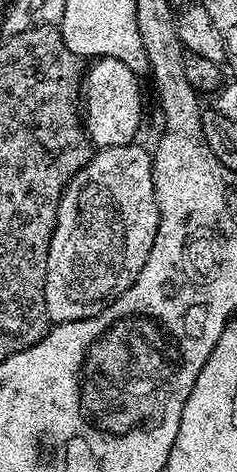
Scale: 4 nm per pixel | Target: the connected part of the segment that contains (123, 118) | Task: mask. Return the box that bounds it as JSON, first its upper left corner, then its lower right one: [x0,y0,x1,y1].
[81,57,143,150]

